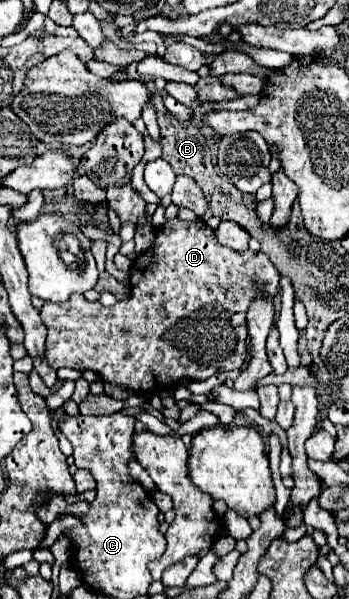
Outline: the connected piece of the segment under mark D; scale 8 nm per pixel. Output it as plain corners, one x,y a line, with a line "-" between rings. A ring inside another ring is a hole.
168,220
162,228
156,230
156,238
152,248
148,248
144,254
140,254
130,270
130,298
116,302
110,308
104,308
100,302
86,302
82,294
72,294
66,302
62,304
54,304
54,302
44,302
40,316
42,322
48,328
48,338
46,338
46,360
48,364
58,370
58,368
76,368
76,370
92,370
96,372
104,382
114,382
114,384
124,384
126,388
130,388
132,392
140,394
140,396
150,396
150,394
160,394
166,386
178,386
182,384
184,378
190,380
206,380
216,372
224,372
224,370
240,370
246,362
246,308
250,306
250,300
258,294
258,292
270,292
270,296
274,296
280,290
280,274
274,268
274,264
268,260
268,256
264,252
252,252
252,250
244,250
244,252
236,252
232,248
226,248
218,242
214,242
214,232
202,222
202,220
194,220
194,222
184,222
184,220
-
122,328
128,330
128,334
122,334

